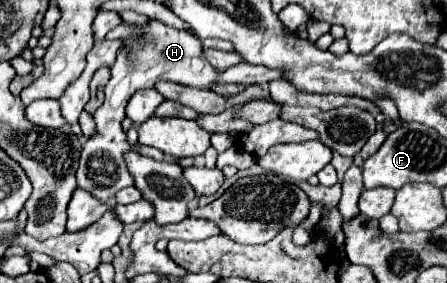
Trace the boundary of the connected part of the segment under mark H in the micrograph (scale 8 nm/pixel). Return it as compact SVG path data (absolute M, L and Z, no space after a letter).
M149 19L147 25L131 25L133 29L141 29L137 35L129 31L121 31L121 35L107 35L107 39L121 39L123 47L117 51L117 61L111 67L111 79L105 85L105 101L93 113L97 131L83 143L79 171L77 171L77 185L85 191L99 197L99 187L129 187L133 185L133 177L125 165L123 155L131 151L131 145L125 139L125 131L121 121L125 119L127 101L133 97L135 91L153 87L161 79L169 79L179 85L189 87L205 87L209 89L213 81L223 83L245 83L245 85L265 85L273 79L283 77L283 69L269 69L263 65L249 65L241 63L229 67L225 73L215 73L211 63L201 53L201 41L189 31L177 31L173 27L163 25L157 19Z

